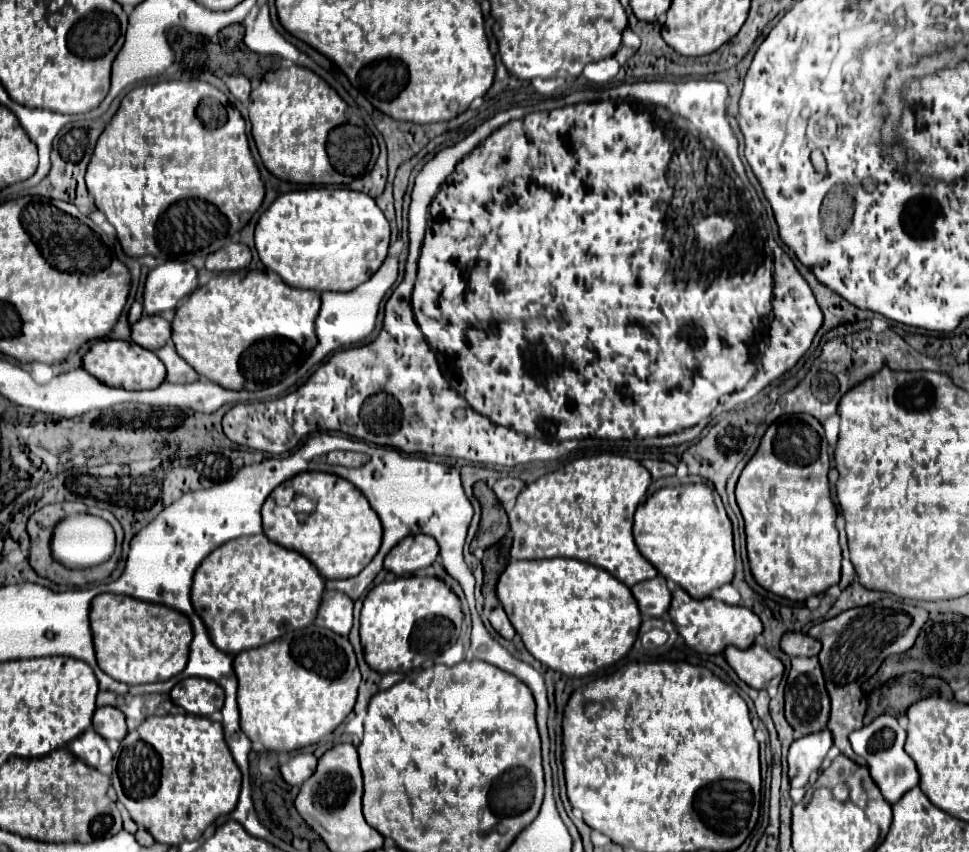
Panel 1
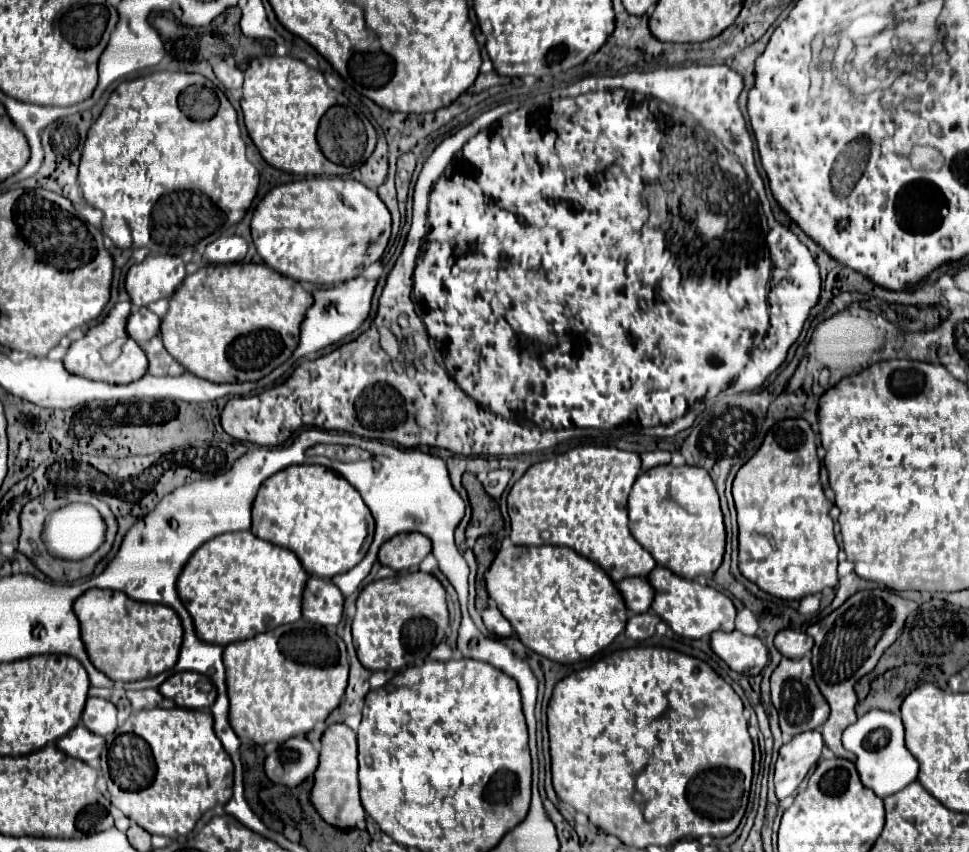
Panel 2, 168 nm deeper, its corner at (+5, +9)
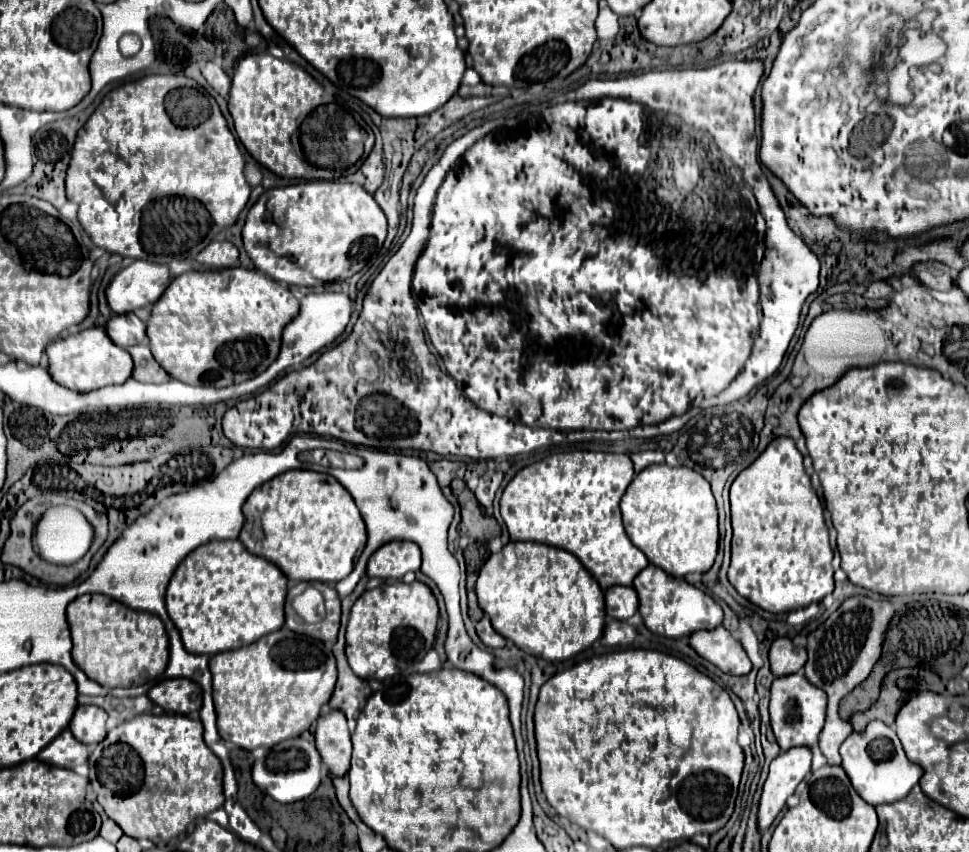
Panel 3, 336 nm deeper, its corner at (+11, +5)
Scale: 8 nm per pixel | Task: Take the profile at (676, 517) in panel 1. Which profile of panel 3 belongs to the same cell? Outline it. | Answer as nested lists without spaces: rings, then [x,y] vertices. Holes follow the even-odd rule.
[[[667,464],[645,468],[633,478],[627,492],[623,494],[621,514],[623,514],[623,526],[629,540],[647,556],[647,560],[653,566],[663,568],[665,572],[669,572],[669,576],[683,578],[691,572],[707,572],[713,566],[717,556],[717,542],[719,542],[717,508],[715,508],[715,498],[711,494],[709,482],[699,472],[693,472],[687,466],[671,468]]]

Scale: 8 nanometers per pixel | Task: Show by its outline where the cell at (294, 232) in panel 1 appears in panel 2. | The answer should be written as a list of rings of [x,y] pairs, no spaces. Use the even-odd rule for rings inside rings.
[[[309,178],[281,184],[257,204],[251,234],[259,256],[299,282],[341,284],[377,262],[391,236],[391,214],[375,190],[357,180]]]

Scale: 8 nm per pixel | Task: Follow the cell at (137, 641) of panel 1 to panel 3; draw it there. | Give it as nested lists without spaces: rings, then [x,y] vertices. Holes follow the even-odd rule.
[[[85,594],[67,606],[67,622],[71,626],[75,664],[101,686],[141,686],[163,676],[169,658],[169,638],[159,616],[131,610],[103,594]]]

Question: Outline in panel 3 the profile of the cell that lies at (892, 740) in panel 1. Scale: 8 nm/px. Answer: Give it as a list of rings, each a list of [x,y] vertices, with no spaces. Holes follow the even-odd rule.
[[[879,720],[869,722],[863,732],[849,734],[847,740],[841,744],[841,758],[841,766],[845,768],[853,788],[871,806],[879,806],[883,802],[897,802],[899,798],[905,798],[923,774],[919,764],[907,760],[895,730]]]

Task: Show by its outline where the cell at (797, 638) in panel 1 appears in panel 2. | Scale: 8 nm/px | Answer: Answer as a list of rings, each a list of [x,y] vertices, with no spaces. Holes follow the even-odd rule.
[[[781,630],[775,636],[775,648],[787,656],[787,658],[803,658],[811,654],[813,648],[813,640],[811,636],[803,634],[803,632],[795,632],[795,630]]]

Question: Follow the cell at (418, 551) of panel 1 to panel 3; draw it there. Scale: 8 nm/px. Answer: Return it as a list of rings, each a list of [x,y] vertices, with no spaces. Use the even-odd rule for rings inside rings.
[[[393,540],[383,544],[367,564],[367,576],[373,578],[401,578],[407,572],[421,568],[421,550],[415,542]]]

